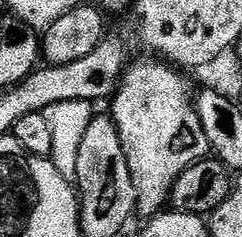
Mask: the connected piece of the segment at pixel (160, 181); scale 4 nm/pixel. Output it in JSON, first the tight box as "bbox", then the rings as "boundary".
{"bbox":[112,57,211,220],"boundary":[[[146,57],[150,59],[138,59],[129,64],[123,70],[121,79],[116,84],[116,90],[112,96],[112,104],[114,103],[114,111],[112,110],[112,118],[116,129],[120,133],[120,145],[124,149],[124,157],[128,161],[128,169],[130,170],[130,176],[132,177],[132,185],[134,186],[134,192],[136,193],[136,211],[143,220],[152,219],[155,215],[159,214],[167,206],[170,190],[172,185],[176,181],[176,177],[180,177],[180,173],[184,173],[184,169],[188,169],[188,165],[198,163],[201,159],[207,158],[211,154],[210,146],[208,145],[208,137],[204,137],[204,125],[200,125],[200,119],[198,117],[198,111],[194,107],[194,101],[196,98],[195,92],[190,92],[190,83],[185,79],[183,72],[179,68],[163,61],[158,57]]]}

